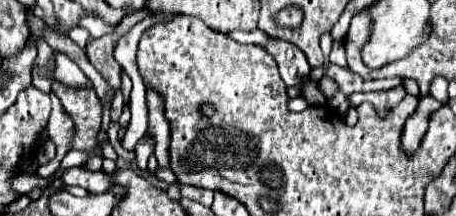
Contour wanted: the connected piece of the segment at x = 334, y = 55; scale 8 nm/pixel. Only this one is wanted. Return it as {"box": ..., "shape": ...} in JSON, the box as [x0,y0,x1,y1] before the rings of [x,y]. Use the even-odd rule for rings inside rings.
{"box":[329,41,347,67],"shape":[[[334,41],[329,55],[329,62],[341,67],[347,66],[344,44],[341,41]]]}

